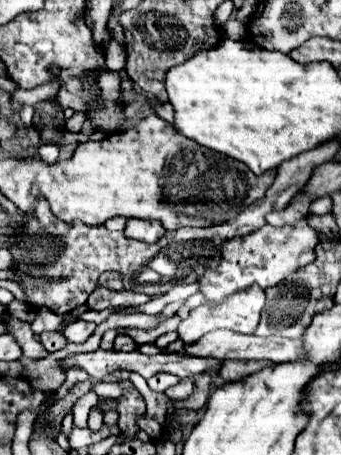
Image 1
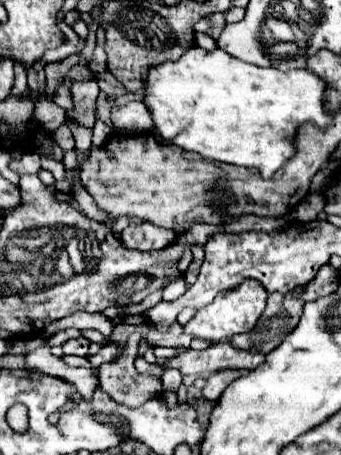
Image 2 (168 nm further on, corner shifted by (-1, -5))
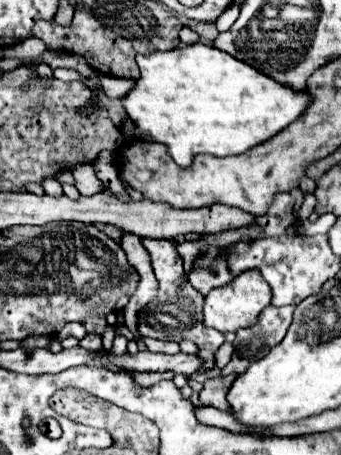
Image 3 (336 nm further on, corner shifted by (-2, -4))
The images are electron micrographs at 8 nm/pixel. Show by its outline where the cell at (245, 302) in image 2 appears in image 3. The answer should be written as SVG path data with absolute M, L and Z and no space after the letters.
M248 269L248 273L240 273L240 277L236 277L232 283L216 287L206 295L204 323L222 333L228 333L228 331L236 333L238 329L256 325L262 309L268 307L270 301L272 301L270 285L260 277L260 273L256 273L254 269Z

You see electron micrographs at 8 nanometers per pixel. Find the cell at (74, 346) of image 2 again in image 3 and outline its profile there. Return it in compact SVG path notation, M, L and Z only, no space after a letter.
M88 333L82 341L80 341L80 347L88 349L88 351L102 351L102 335L96 335L96 333Z

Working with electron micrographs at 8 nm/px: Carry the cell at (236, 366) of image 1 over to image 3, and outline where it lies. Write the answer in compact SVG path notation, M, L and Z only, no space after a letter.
M236 375L228 377L218 377L218 379L208 379L204 383L204 389L200 391L200 403L202 405L212 405L220 411L230 411L230 405L226 401L226 393L232 387Z

